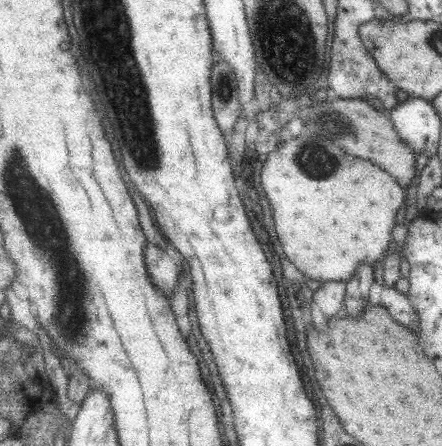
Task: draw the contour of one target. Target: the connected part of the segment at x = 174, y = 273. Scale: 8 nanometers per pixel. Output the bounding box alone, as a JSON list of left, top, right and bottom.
[146,242,182,297]

